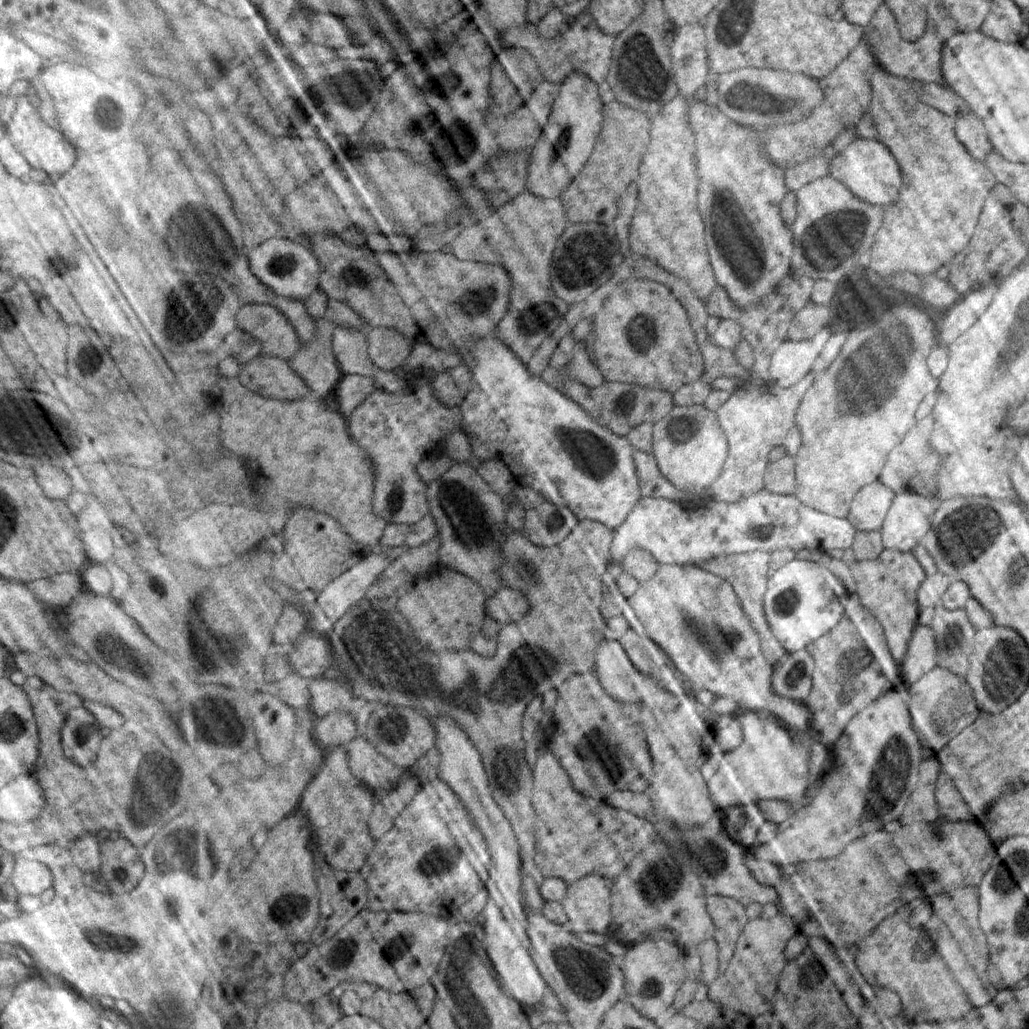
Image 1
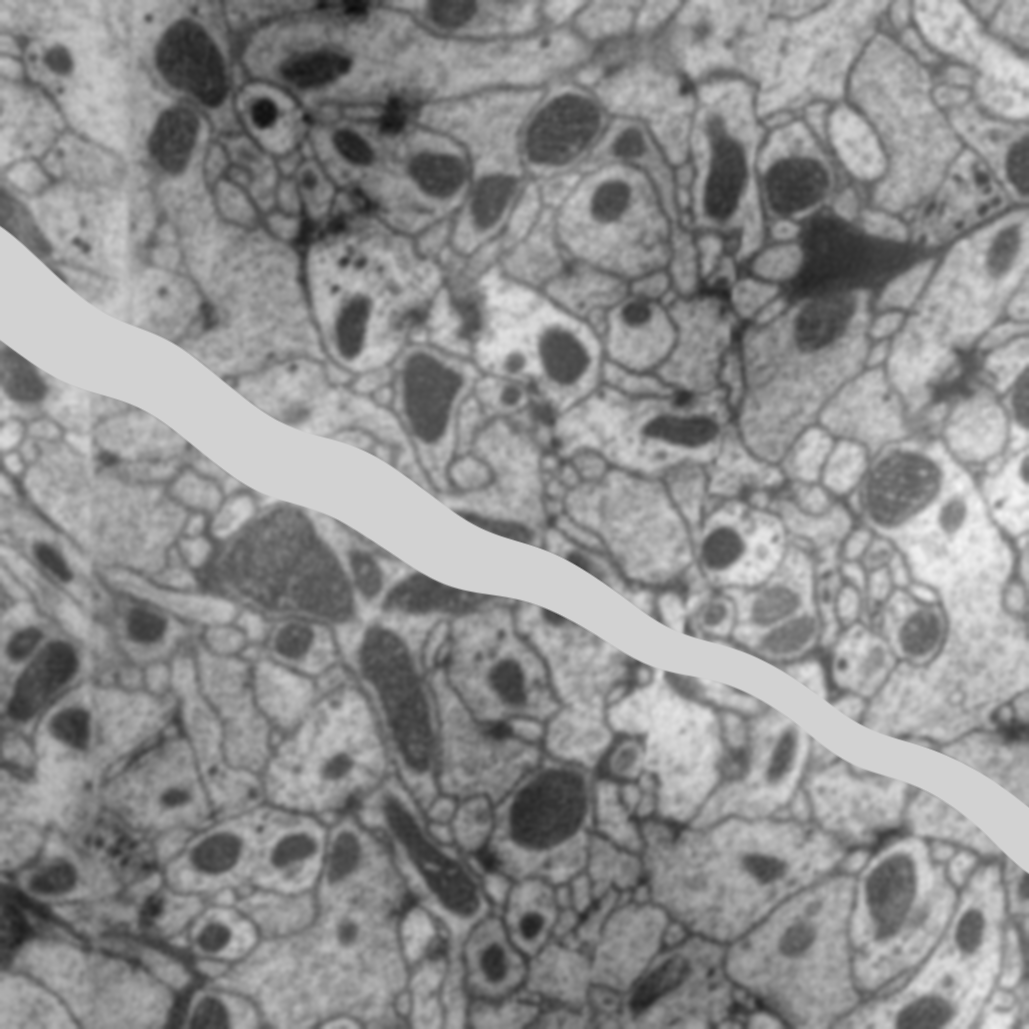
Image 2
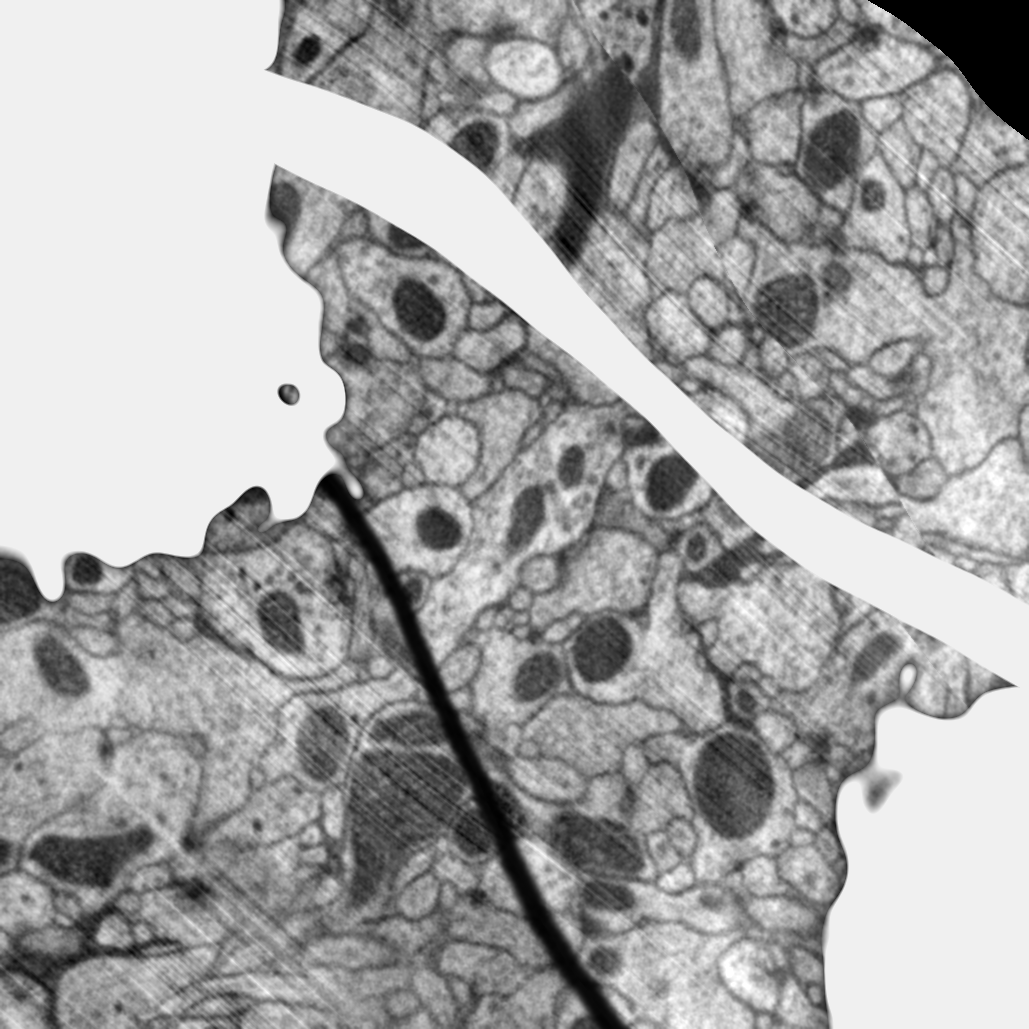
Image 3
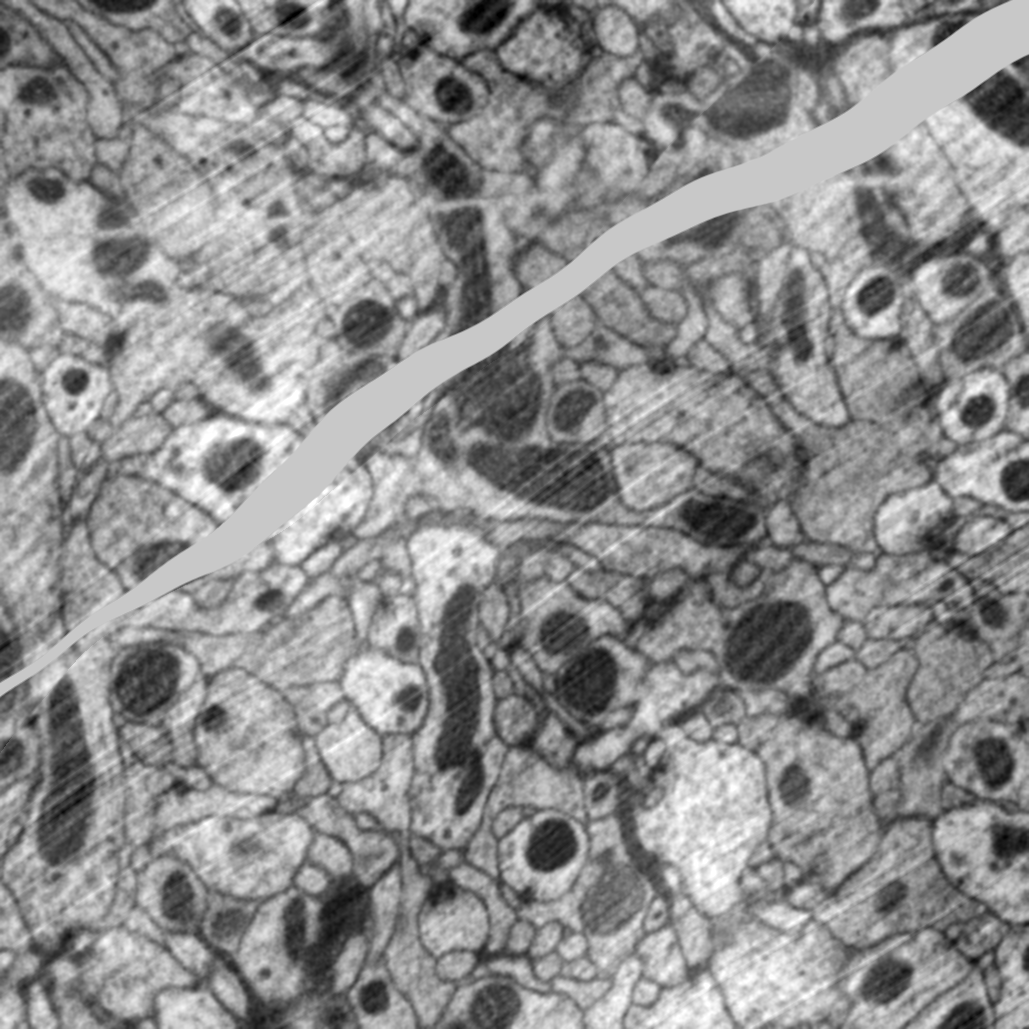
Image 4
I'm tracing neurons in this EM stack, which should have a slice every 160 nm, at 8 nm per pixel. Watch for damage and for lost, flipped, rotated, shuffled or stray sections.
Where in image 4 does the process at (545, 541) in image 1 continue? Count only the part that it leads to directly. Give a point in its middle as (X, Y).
(397, 627)

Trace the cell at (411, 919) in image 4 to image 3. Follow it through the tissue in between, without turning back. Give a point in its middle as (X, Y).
(678, 255)

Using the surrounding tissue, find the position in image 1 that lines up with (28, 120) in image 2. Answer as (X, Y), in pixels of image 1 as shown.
(43, 328)

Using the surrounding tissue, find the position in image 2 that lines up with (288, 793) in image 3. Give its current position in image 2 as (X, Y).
(208, 479)

